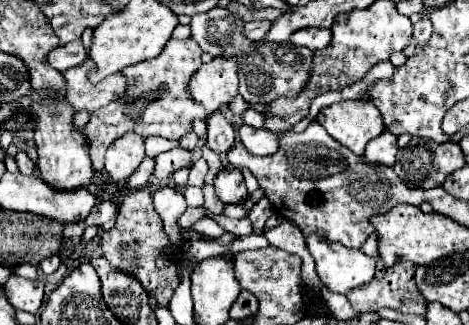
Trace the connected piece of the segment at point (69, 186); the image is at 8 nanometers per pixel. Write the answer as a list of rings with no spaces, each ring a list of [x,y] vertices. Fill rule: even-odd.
[[[63,96],[61,100],[57,100],[55,106],[47,106],[47,104],[35,106],[35,146],[39,154],[37,168],[41,172],[39,178],[57,190],[79,190],[79,188],[87,188],[93,184],[93,166],[91,166],[89,150],[87,150],[87,140],[83,138],[81,132],[75,130],[71,120],[73,120],[73,110],[71,106],[63,104]]]

